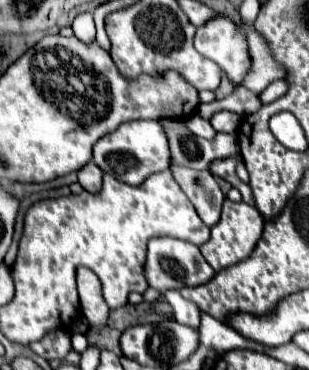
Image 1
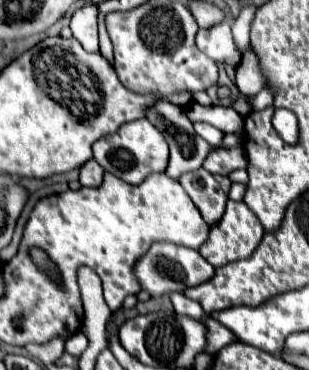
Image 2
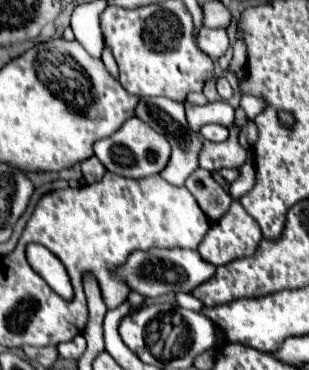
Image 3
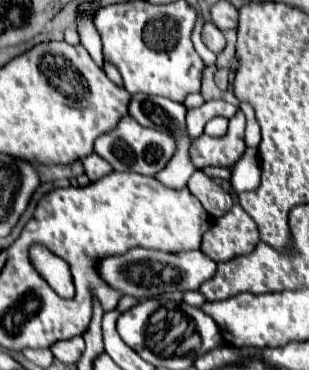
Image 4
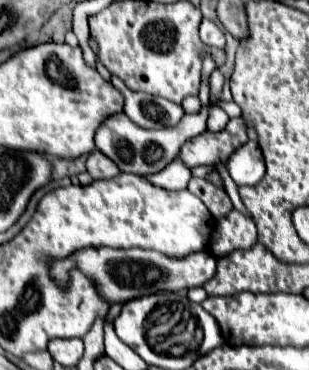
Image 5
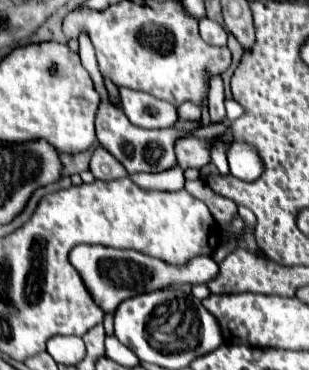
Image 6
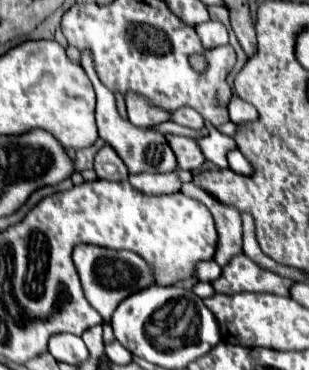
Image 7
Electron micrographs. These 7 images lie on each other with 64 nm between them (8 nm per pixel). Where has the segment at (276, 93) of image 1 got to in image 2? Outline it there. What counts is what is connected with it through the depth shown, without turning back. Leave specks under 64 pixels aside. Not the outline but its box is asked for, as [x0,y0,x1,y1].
[248,88,272,110]

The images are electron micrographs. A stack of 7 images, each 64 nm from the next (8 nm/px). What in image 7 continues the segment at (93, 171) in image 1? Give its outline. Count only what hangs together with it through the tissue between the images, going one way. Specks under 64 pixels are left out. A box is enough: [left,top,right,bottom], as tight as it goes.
[94,146,128,180]

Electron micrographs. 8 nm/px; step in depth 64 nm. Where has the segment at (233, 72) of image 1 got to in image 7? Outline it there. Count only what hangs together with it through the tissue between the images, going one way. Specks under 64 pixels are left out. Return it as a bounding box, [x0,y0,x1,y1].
[196,20,228,48]

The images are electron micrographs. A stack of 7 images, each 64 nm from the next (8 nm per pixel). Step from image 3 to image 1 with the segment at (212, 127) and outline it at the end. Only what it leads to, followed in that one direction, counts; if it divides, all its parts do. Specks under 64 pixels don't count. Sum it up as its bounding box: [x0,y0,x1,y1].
[186,116,216,140]

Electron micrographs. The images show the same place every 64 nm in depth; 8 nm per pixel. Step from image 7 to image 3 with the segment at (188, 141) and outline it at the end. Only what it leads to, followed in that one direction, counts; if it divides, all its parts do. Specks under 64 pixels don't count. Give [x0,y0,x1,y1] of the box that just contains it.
[200,108,248,172]

